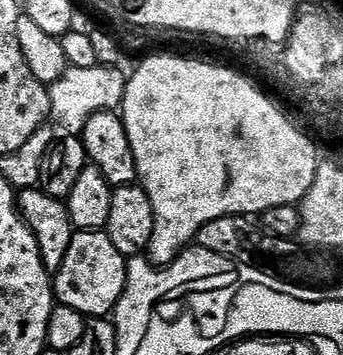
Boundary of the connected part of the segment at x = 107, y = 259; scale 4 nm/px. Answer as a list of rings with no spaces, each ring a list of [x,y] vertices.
[[[87,230],[73,235],[73,243],[63,260],[61,269],[55,274],[55,298],[67,308],[84,314],[89,320],[105,320],[116,311],[125,285],[129,280],[129,267],[126,255],[111,244],[108,233]]]

